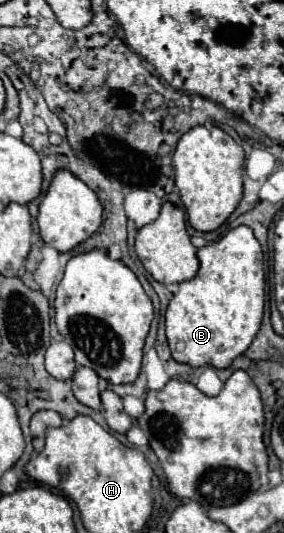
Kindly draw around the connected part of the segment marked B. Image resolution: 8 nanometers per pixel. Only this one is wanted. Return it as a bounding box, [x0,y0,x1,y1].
[166,225,264,369]

